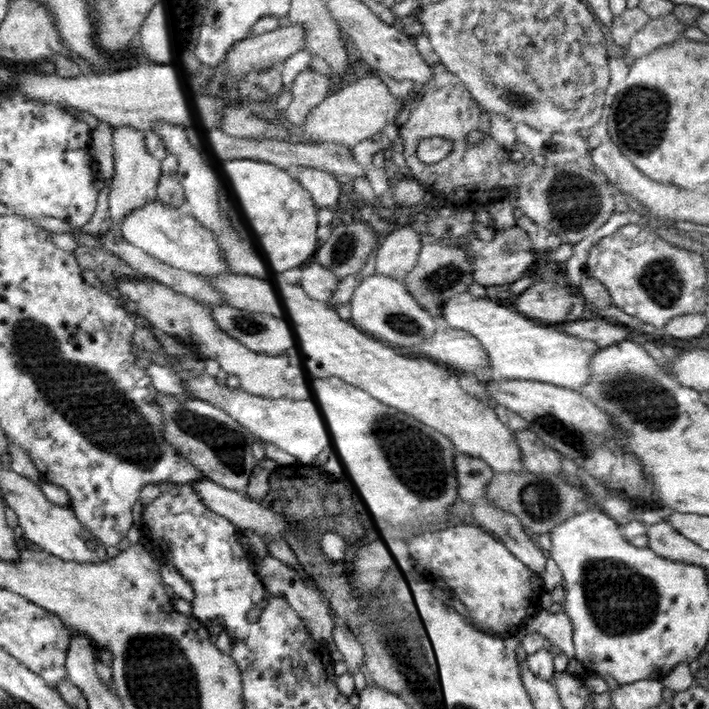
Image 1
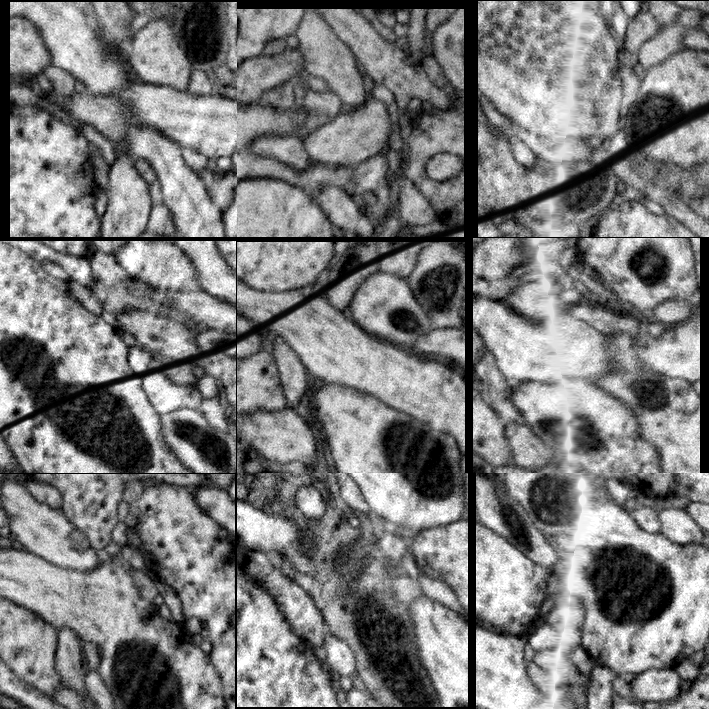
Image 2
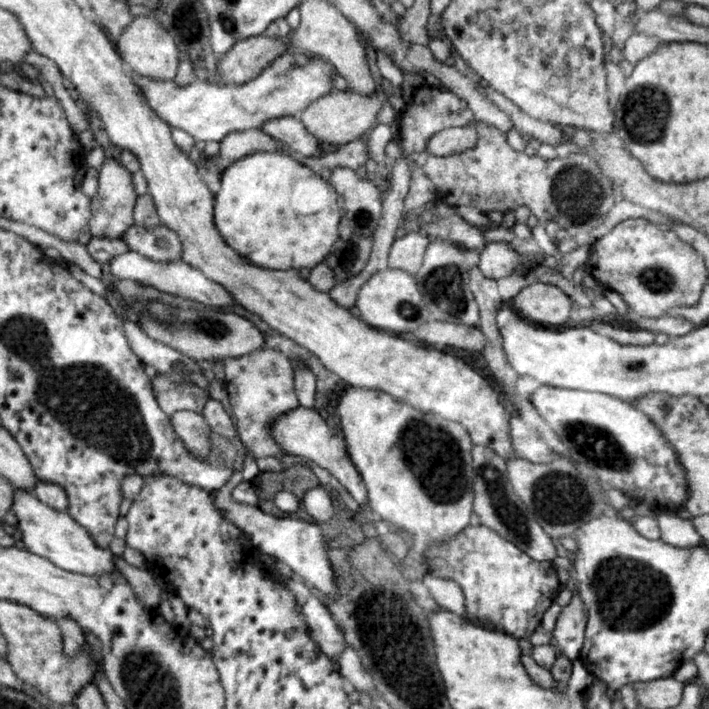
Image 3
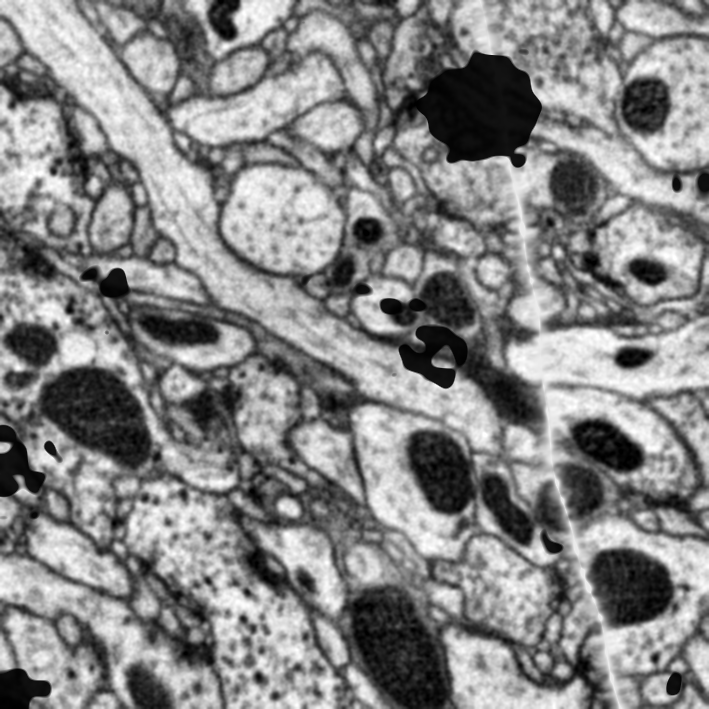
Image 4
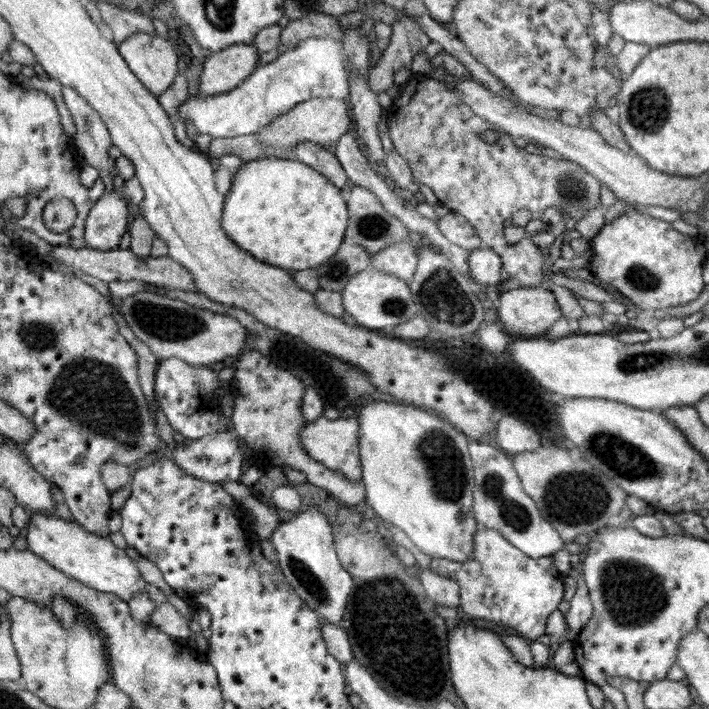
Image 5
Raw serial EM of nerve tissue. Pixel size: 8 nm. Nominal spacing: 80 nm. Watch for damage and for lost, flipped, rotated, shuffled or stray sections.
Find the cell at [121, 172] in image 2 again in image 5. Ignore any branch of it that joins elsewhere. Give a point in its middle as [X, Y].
[108, 220]

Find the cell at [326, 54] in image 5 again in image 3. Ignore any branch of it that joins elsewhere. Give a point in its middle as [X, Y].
[208, 112]

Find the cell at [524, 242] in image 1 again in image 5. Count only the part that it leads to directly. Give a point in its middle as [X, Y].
[486, 266]

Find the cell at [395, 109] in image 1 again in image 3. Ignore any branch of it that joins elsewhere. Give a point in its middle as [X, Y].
[339, 118]

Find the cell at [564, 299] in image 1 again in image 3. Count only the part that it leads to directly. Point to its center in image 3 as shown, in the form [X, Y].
[544, 305]

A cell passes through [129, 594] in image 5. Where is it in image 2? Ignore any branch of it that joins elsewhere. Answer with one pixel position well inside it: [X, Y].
[43, 530]

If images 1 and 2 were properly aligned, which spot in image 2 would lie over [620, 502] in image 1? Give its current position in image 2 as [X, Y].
[628, 489]

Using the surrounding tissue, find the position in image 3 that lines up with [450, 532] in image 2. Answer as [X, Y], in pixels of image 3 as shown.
[458, 535]

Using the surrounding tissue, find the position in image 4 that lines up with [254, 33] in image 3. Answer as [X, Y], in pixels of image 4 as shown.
[255, 40]

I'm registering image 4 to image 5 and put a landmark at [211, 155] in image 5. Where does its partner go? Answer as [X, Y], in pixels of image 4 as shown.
[212, 162]

